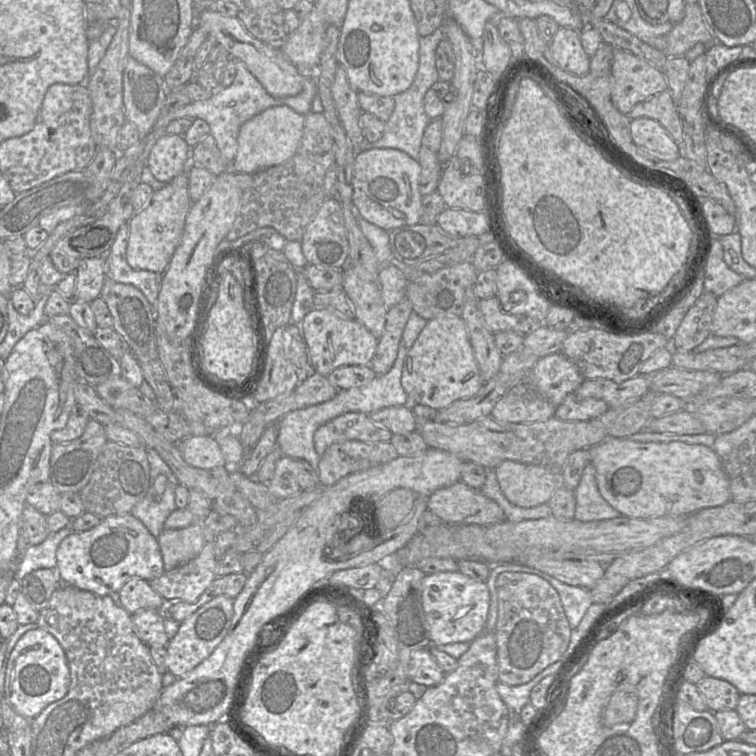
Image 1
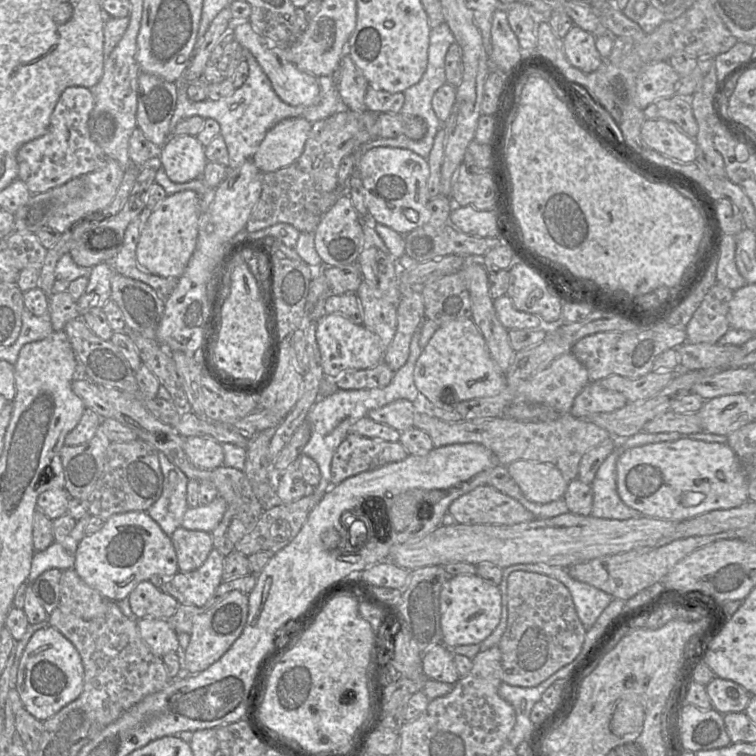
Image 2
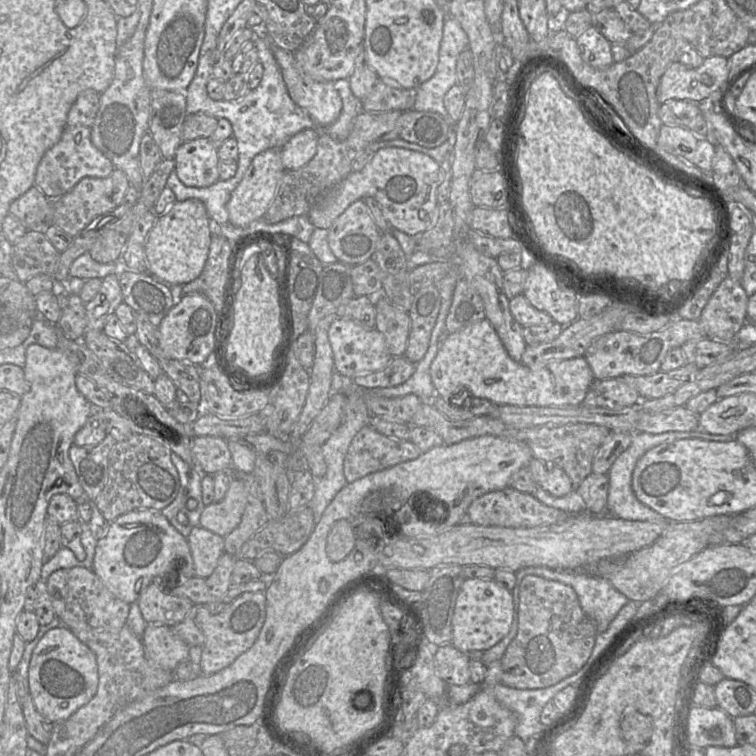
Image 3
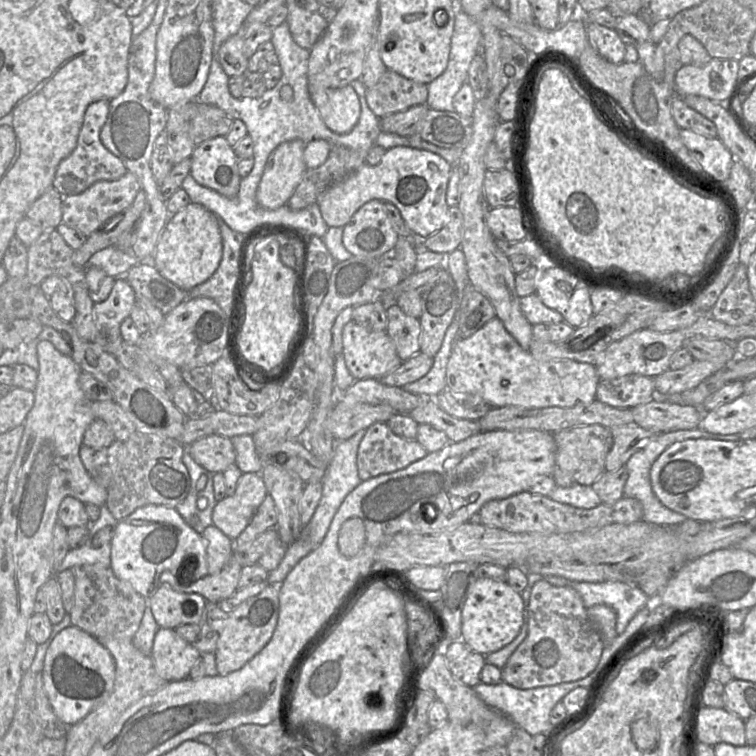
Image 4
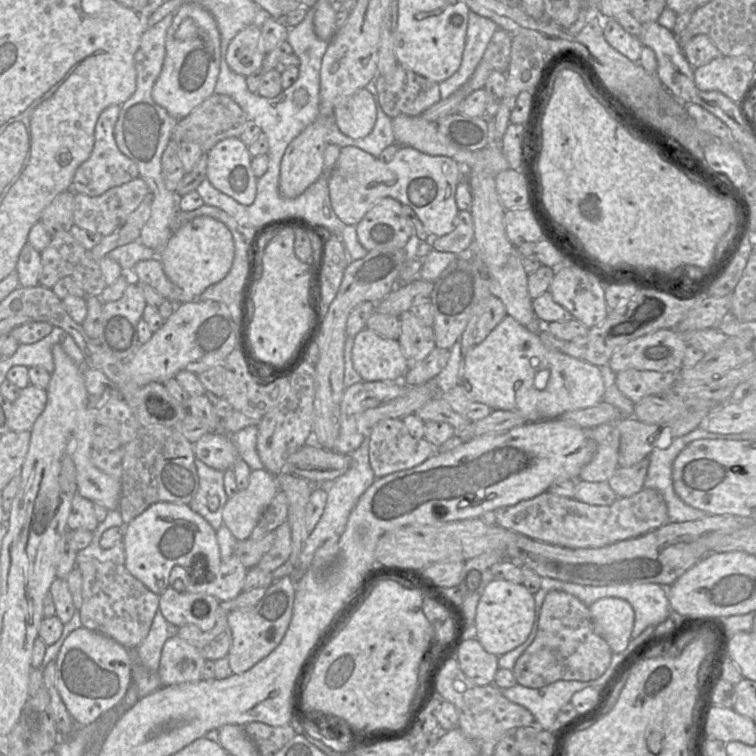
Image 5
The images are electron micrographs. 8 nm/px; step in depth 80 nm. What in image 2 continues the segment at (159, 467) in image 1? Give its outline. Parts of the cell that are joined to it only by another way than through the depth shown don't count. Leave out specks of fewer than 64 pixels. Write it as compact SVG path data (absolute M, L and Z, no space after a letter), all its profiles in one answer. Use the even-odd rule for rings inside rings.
M159 452L158 458L164 476L163 489L160 498L146 512L170 536L181 527L190 480L163 453Z

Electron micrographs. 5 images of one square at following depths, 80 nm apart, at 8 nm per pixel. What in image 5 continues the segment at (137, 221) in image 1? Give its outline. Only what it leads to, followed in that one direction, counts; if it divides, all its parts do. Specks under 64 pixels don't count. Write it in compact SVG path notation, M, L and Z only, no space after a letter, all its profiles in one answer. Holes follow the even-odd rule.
M201 216L171 233L159 260L168 279L181 290L188 301L192 301L228 274L234 253L233 237L225 224L208 216Z

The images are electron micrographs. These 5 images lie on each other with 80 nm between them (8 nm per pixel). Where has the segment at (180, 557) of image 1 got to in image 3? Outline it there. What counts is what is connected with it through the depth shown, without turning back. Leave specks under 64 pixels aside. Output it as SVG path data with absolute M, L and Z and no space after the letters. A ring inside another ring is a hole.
M195 526L186 537L196 576L207 577L215 570L224 551L224 537Z

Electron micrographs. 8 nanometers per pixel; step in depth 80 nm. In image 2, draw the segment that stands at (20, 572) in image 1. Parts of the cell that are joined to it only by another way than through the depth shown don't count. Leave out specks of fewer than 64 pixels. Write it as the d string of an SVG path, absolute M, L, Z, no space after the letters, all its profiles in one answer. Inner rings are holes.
M87 514L77 521L71 534L63 542L54 541L46 550L35 552L27 582L32 582L40 574L50 569L65 571L73 568L77 545L84 537L88 536L85 532L88 516L90 518L93 515Z

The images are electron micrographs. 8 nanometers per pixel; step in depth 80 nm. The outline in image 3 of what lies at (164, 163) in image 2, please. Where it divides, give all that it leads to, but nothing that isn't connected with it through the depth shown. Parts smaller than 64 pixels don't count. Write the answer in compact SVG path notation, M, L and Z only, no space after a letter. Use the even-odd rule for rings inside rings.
M209 138L183 142L173 158L179 180L192 187L209 187L220 180L218 144Z

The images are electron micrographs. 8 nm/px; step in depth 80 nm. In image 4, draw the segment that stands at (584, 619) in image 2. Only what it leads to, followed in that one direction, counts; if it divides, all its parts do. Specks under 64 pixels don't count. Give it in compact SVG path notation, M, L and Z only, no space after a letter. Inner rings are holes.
M545 575L542 579L554 586L575 589L587 609L598 604L612 607L617 614L618 635L625 631L635 614L650 599L637 585L620 581L580 582L555 575Z

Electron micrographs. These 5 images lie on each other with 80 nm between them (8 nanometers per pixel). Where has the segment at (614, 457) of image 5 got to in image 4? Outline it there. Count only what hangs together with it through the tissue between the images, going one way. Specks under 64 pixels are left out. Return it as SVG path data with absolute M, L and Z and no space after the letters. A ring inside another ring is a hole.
M594 424L553 433L556 442L556 466L569 473L574 482L591 486L604 472L605 460L613 444L610 428Z

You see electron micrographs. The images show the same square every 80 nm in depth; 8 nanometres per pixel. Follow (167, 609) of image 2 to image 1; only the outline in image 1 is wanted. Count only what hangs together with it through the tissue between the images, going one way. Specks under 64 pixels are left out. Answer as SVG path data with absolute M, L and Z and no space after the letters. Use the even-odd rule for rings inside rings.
M142 579L128 580L117 593L119 604L130 614L142 610L159 610L165 599Z

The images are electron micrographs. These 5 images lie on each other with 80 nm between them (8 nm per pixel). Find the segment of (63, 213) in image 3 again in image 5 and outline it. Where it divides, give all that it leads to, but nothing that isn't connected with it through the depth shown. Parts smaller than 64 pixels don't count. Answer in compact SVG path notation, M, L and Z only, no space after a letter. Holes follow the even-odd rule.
M140 178L113 187L100 196L74 193L74 225L87 231L106 236L111 234L149 194L149 187Z

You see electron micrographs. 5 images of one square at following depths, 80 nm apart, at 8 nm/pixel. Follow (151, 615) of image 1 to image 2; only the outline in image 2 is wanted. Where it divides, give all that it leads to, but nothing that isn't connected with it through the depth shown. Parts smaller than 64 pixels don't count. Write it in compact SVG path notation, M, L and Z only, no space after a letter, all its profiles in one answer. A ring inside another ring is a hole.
M141 618L136 622L142 640L156 656L162 657L181 649L178 636L168 620Z

